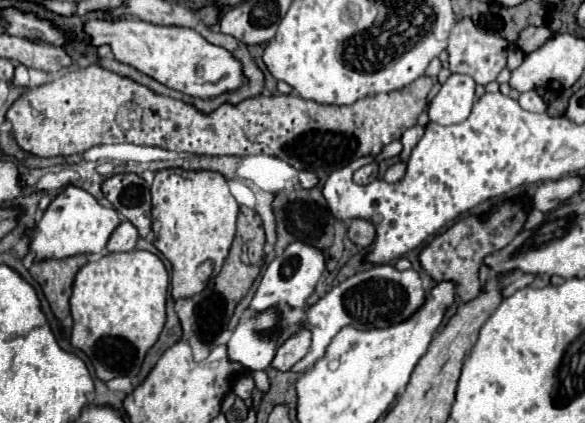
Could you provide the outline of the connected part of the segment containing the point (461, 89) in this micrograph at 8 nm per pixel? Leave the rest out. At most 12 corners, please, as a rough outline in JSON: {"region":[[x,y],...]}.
{"region":[[451,74],[429,104],[429,120],[463,122],[475,80]]}

